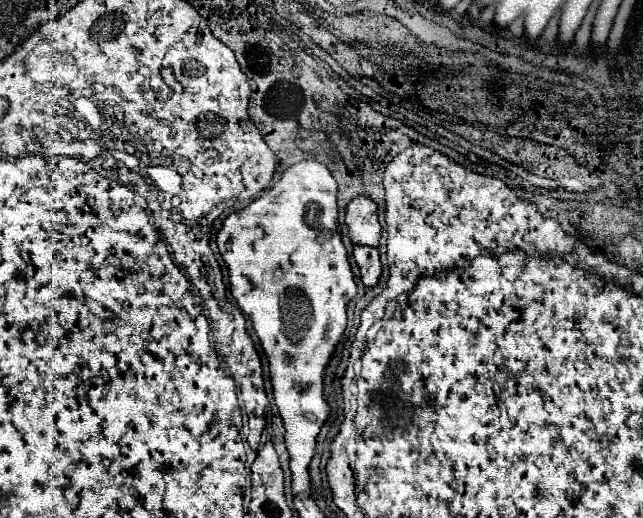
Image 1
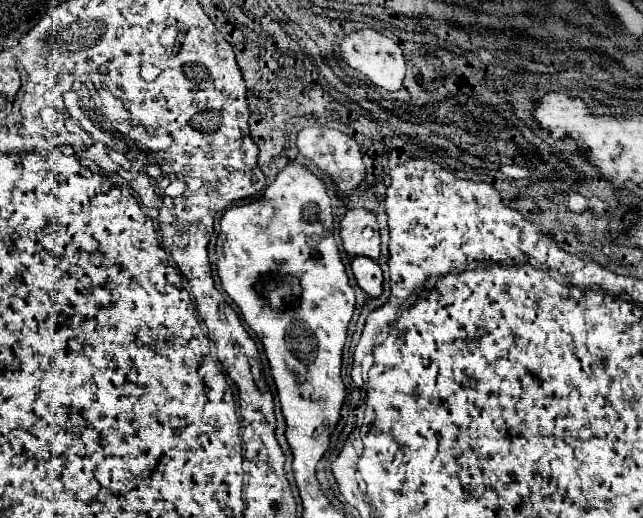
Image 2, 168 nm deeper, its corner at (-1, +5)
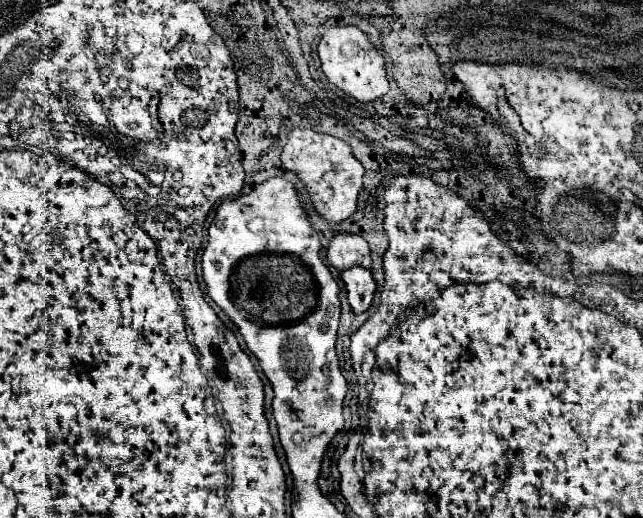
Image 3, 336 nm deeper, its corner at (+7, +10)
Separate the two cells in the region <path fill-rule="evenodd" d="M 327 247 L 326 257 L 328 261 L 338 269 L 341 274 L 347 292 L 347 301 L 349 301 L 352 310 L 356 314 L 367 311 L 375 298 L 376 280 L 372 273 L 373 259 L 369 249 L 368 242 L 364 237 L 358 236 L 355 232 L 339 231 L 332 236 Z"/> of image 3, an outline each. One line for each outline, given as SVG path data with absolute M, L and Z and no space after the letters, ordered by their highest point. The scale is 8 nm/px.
M339 231L332 236L327 247L328 261L340 272L353 265L362 265L371 269L373 259L368 242L355 232Z
M353 265L349 269L343 269L340 277L347 292L352 310L356 314L367 311L375 298L376 280L371 269L366 269L362 265Z

